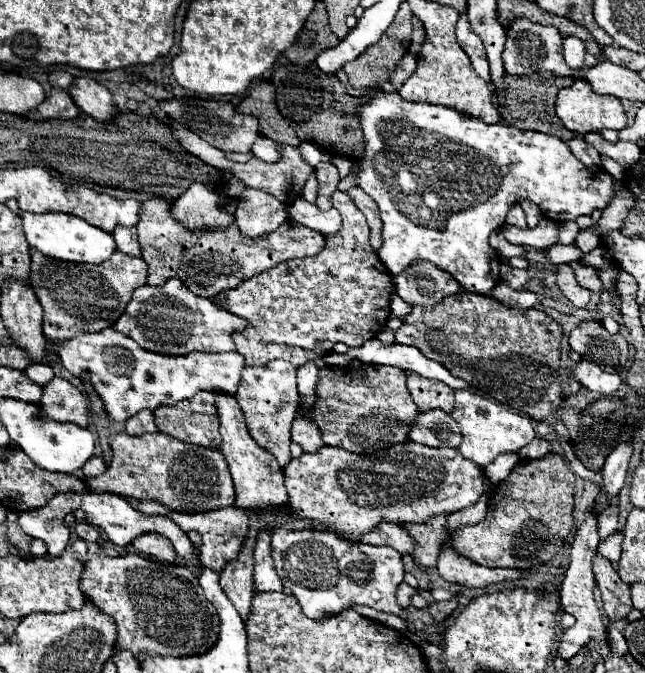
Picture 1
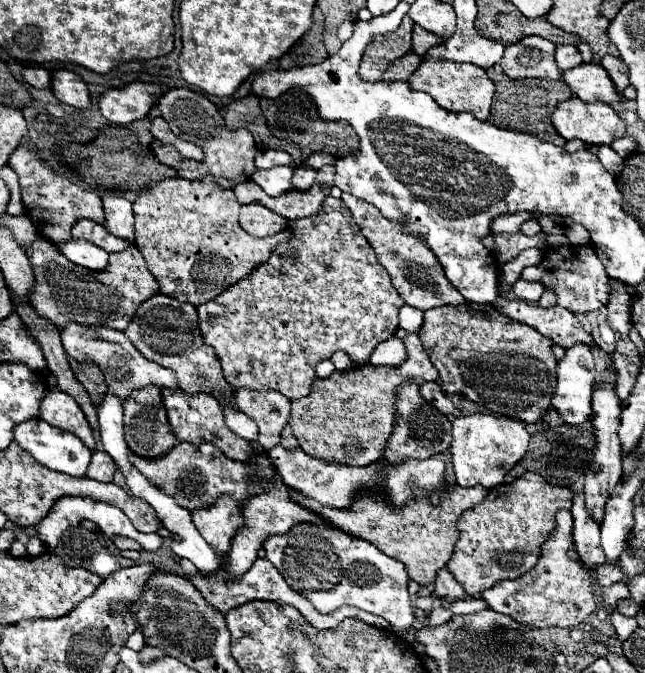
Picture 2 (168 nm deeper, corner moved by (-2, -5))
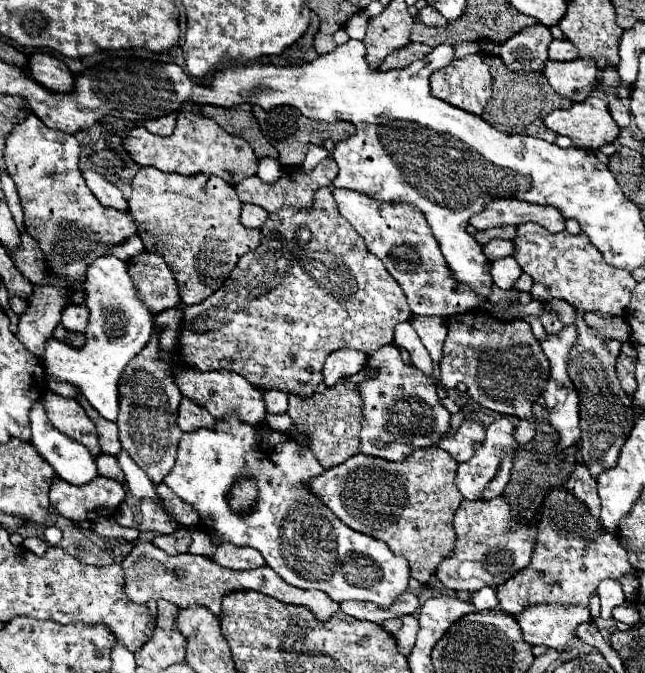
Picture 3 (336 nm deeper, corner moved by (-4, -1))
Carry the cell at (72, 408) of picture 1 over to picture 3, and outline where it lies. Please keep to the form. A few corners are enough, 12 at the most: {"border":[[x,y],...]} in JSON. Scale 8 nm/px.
{"border":[[44,395],[48,419],[58,431],[102,453],[96,427],[76,399]]}

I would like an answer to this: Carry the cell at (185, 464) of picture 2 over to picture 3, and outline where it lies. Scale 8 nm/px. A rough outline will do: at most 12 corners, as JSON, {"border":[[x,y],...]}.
{"border":[[358,453],[308,481],[424,585],[456,547],[458,461]]}

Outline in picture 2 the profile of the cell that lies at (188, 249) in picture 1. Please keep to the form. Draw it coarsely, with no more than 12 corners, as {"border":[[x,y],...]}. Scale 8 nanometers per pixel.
{"border":[[212,177],[134,201],[134,245],[160,293],[194,307],[280,241],[248,235]]}

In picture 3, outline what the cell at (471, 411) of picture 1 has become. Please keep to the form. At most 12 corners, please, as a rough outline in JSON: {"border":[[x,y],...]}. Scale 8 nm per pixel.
{"border":[[500,417],[472,459],[458,465],[456,487],[480,499],[502,459],[518,453],[516,425]]}

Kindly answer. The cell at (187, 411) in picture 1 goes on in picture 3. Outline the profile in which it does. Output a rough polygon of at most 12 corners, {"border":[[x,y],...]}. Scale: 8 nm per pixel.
{"border":[[182,397],[182,431],[216,429],[216,419],[192,399]]}

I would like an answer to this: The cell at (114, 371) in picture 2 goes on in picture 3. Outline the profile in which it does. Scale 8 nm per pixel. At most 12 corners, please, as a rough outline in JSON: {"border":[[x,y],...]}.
{"border":[[68,305],[62,325],[68,331],[84,333],[88,327],[86,305]]}

